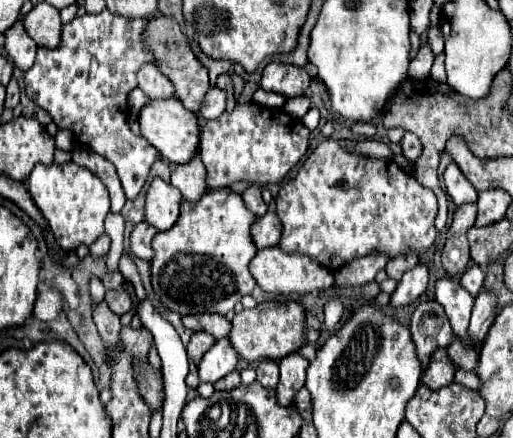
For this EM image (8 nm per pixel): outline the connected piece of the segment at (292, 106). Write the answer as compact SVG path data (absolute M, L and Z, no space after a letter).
M307 96L291 98L291 100L287 100L285 106L283 106L283 110L285 110L287 114L291 114L293 118L297 118L297 120L301 120L301 118L307 114L309 108L311 108L311 100L307 100Z

